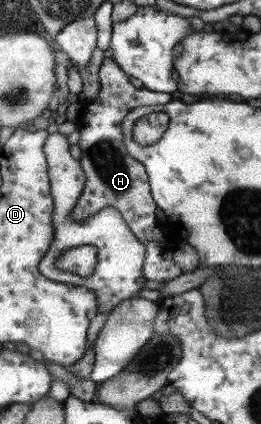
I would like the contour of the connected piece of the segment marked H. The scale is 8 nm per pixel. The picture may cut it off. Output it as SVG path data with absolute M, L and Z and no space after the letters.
M107 53L98 76L100 78L99 92L92 100L83 102L82 112L77 122L80 130L80 141L77 145L82 149L80 164L83 165L87 183L76 206L70 212L70 219L84 221L107 206L118 209L131 231L146 246L147 262L144 263L144 278L158 280L158 282L175 279L184 273L183 269L173 257L172 238L164 235L164 220L152 198L147 170L142 161L137 161L128 155L122 129L124 118L134 108L166 104L173 99L172 95L152 92L144 87L136 88L130 82L127 73Z

